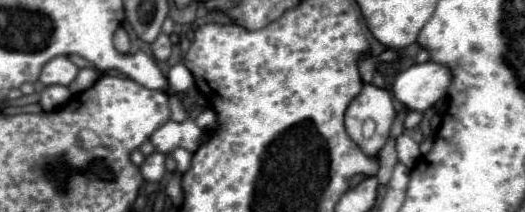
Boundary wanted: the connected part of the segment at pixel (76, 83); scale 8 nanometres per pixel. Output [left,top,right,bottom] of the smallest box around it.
[69,68,99,94]

